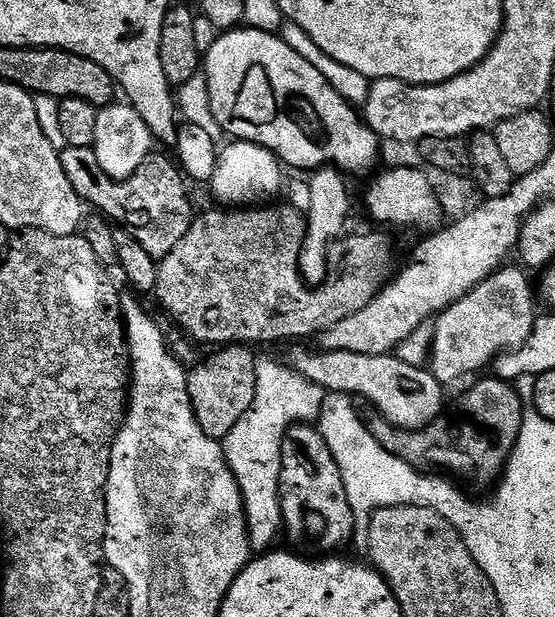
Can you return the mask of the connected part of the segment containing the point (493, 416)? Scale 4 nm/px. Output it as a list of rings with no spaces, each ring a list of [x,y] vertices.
[[[494,376],[482,378],[478,379],[480,382],[476,386],[471,386],[467,390],[467,403],[459,410],[459,414],[463,418],[440,416],[420,430],[402,430],[400,426],[395,426],[389,420],[385,420],[385,416],[374,408],[367,408],[367,411],[364,409],[361,417],[369,428],[369,432],[377,440],[377,444],[381,444],[381,448],[385,448],[385,452],[393,452],[393,456],[405,460],[413,467],[435,468],[431,466],[440,466],[443,470],[452,470],[456,474],[456,476],[454,475],[456,479],[464,478],[467,482],[476,482],[479,486],[489,485],[488,487],[490,487],[502,478],[513,448],[521,436],[525,404],[521,400],[518,389],[512,383],[503,382]]]

